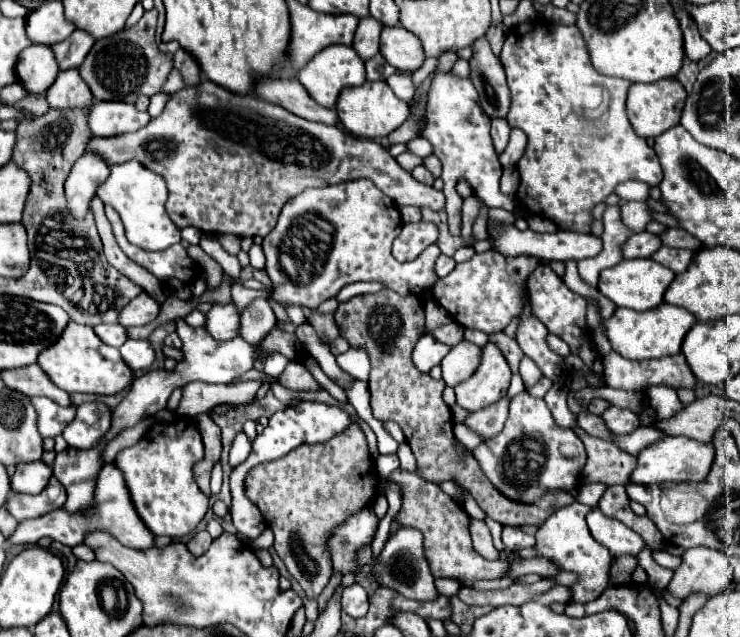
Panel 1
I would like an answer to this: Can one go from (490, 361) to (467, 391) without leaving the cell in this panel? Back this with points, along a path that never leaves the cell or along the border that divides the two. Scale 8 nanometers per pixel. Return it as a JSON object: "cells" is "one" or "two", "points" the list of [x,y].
{"cells":"one","points":[[480,376]]}

